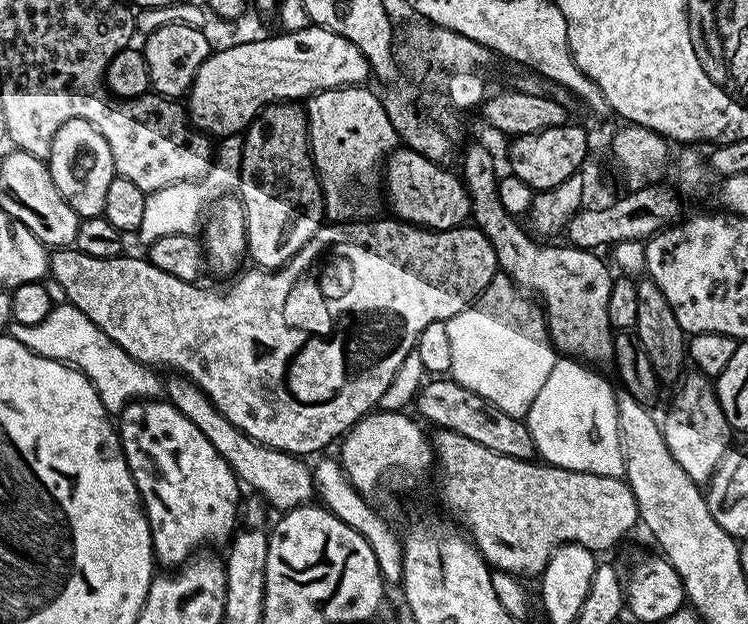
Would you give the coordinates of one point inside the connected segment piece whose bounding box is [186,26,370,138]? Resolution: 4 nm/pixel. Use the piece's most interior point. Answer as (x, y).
(232, 86)

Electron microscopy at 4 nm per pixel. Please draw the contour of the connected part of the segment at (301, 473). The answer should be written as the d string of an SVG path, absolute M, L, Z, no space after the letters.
M172 378L166 384L166 399L169 404L173 404L222 454L222 458L236 473L237 477L245 485L253 488L255 495L263 499L265 505L272 504L279 510L289 508L299 508L301 504L307 504L314 496L314 472L311 467L304 465L305 461L301 457L290 452L279 452L277 448L267 448L264 444L259 444L256 440L251 440L238 426L232 423L220 413L218 409L208 401L207 396L196 387L195 384L183 379Z

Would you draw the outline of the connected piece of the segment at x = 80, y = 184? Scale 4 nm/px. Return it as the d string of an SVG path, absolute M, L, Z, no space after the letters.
M85 120L66 122L54 138L52 153L49 154L46 163L50 174L54 178L54 186L58 186L58 194L62 194L62 198L66 198L70 210L74 210L76 215L81 218L94 218L104 215L106 189L110 186L113 176L116 175L116 167L106 138L93 124Z

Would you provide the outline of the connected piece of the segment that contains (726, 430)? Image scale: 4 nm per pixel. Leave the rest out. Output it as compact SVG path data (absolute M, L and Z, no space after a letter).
M699 372L687 373L677 385L670 410L662 418L666 444L682 470L692 481L703 485L712 479L722 458L730 450L732 429L722 413L713 381Z

